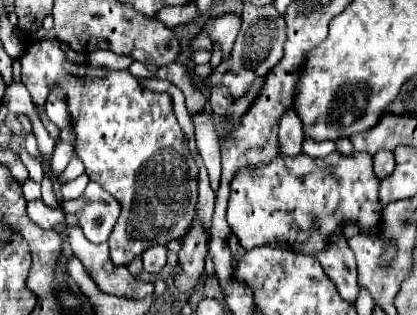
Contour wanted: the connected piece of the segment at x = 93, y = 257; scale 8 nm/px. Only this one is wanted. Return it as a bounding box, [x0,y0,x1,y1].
[67,227,155,299]

